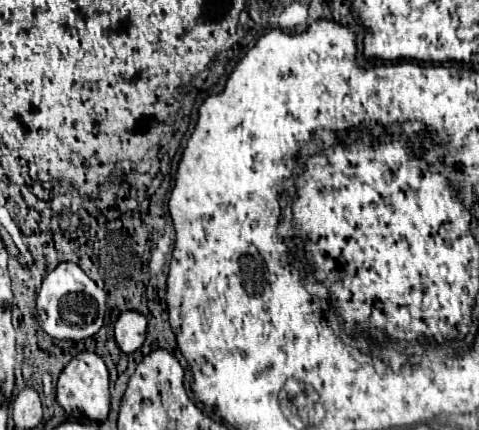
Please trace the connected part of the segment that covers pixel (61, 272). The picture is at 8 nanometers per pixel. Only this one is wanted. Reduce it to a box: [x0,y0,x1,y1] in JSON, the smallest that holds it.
[37,263,107,341]

